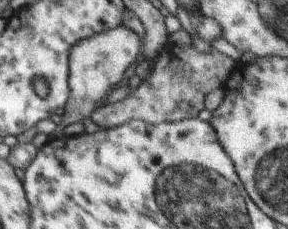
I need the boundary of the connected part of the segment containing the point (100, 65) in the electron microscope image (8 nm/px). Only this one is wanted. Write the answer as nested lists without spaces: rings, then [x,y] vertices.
[[[122,23],[77,41],[69,49],[70,97],[63,111],[59,112],[63,125],[83,121],[85,117],[92,119],[92,113],[100,111],[102,106],[96,103],[100,103],[100,99],[108,96],[112,92],[112,87],[120,83],[127,67],[130,67],[138,57],[141,45],[138,34]]]

